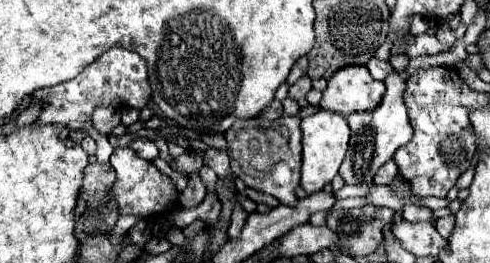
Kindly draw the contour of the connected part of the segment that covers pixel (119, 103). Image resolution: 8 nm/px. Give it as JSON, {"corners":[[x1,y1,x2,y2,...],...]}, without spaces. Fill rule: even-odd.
{"corners":[[114,47,102,53,94,63,90,63,82,73,78,73,74,79,58,83,54,87,38,89,32,95,32,103,42,103,40,115,34,121,34,125,64,125,72,131,82,129,92,117,96,107,134,107,144,109,152,97,152,89,148,83,148,67,146,61,128,49]]}

